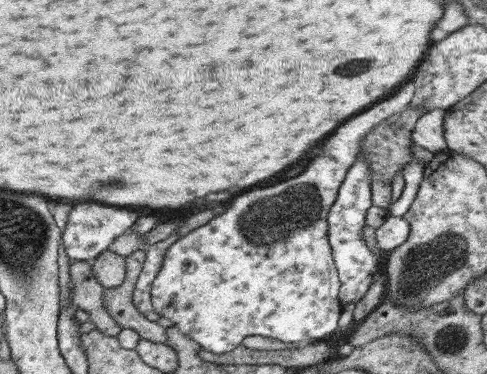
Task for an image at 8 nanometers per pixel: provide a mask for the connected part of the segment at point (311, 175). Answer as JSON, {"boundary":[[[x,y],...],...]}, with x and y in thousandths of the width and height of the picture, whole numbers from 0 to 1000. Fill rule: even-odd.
{"boundary":[[[844,209],[842,217],[830,222],[809,254],[801,254],[797,265],[789,265],[789,270],[780,270],[776,281],[760,286],[756,297],[747,297],[747,302],[739,302],[739,307],[715,318],[715,324],[710,324],[706,334],[698,334],[674,372],[665,372],[661,388],[657,388],[657,398],[661,398],[657,420],[661,420],[661,425],[657,425],[657,430],[637,430],[632,447],[616,463],[620,473],[600,473],[600,479],[591,479],[591,484],[579,484],[579,489],[559,495],[554,505],[542,500],[542,505],[509,511],[509,516],[501,516],[501,521],[476,532],[476,548],[472,548],[460,570],[444,575],[444,586],[431,586],[431,602],[423,596],[423,602],[400,607],[390,623],[357,642],[337,674],[331,717],[324,722],[324,730],[320,730],[310,757],[308,807],[314,832],[326,845],[351,856],[355,869],[361,872],[374,893],[386,898],[396,914],[402,914],[413,936],[441,947],[458,947],[476,939],[476,933],[493,925],[493,912],[497,912],[501,901],[509,901],[509,896],[554,901],[554,906],[579,912],[579,917],[626,920],[665,906],[665,901],[674,901],[678,890],[686,890],[692,880],[690,869],[702,818],[698,816],[694,797],[696,746],[680,687],[678,658],[674,655],[669,591],[674,561],[678,559],[682,540],[690,532],[694,503],[710,468],[710,457],[715,457],[715,449],[733,425],[735,401],[739,401],[737,385],[747,361],[780,326],[815,307],[821,294],[838,286],[840,270],[848,259],[848,249],[850,222],[846,222]]]}

